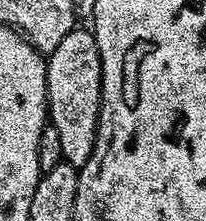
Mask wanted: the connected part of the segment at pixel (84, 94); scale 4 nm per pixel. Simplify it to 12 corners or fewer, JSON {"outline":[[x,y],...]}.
{"outline":[[95,35],[47,54],[48,124],[61,159],[91,159],[101,110]]}

